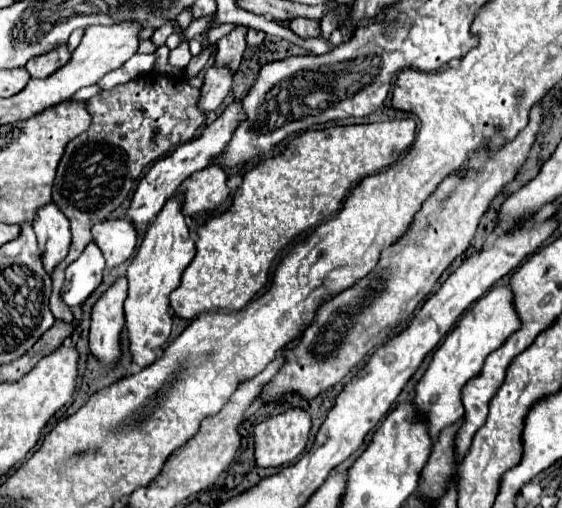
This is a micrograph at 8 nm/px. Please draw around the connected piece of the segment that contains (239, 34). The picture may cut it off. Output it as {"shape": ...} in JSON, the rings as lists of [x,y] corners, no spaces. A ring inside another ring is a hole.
{"shape":[[[238,24],[238,26],[234,26],[234,30],[230,34],[226,34],[224,38],[218,40],[218,52],[214,56],[218,64],[230,64],[236,72],[240,58],[246,50],[246,40],[244,40],[246,32],[248,32],[248,28]]]}

